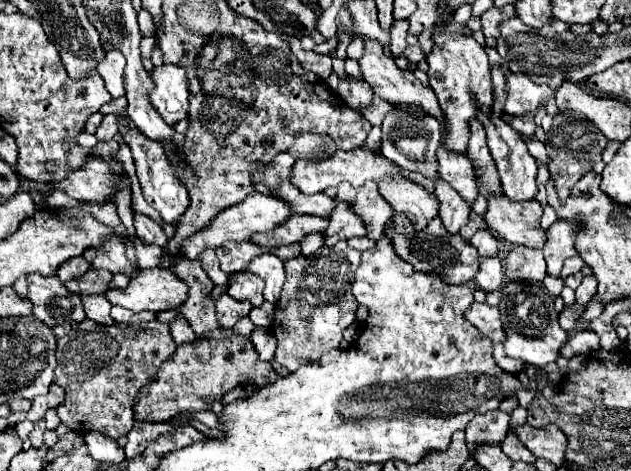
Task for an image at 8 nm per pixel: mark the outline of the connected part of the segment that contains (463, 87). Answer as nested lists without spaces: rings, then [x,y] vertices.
[[[434,31],[432,43],[434,47],[426,59],[428,61],[426,73],[430,79],[430,87],[434,89],[438,103],[444,109],[444,117],[448,121],[448,135],[444,139],[444,145],[456,153],[464,153],[468,149],[468,121],[476,117],[472,93],[476,93],[476,99],[484,105],[484,109],[492,107],[492,81],[488,57],[484,47],[476,43],[472,35]]]

